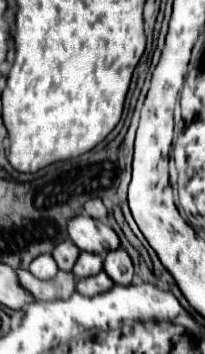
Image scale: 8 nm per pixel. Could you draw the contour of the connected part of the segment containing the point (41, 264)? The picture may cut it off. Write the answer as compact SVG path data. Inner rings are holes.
M40 255L38 259L34 259L34 263L30 263L28 271L38 279L52 279L58 273L58 267L52 255Z

